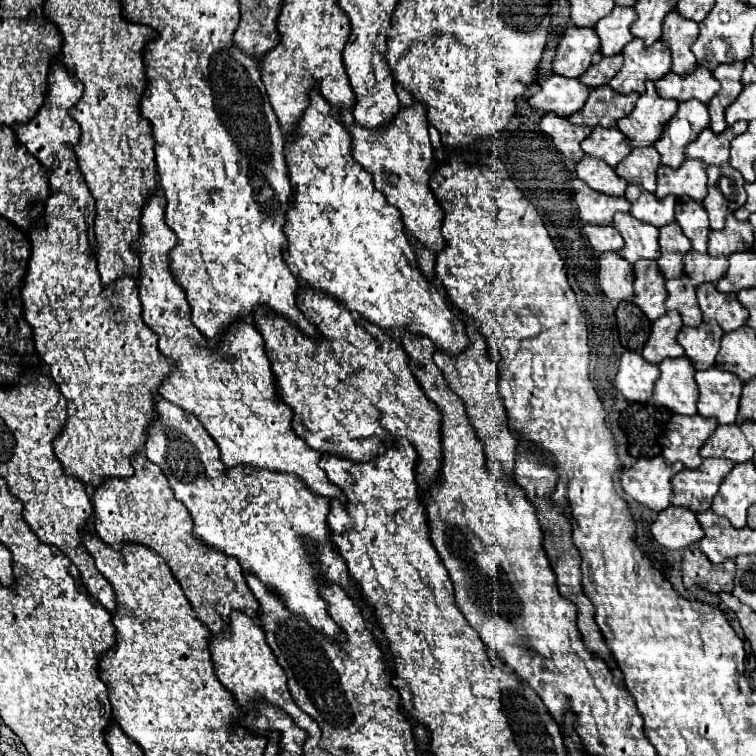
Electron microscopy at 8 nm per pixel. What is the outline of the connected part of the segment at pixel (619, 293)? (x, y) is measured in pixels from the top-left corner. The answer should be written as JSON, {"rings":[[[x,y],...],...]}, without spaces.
{"rings":[[[605,252],[599,256],[599,286],[607,300],[623,302],[633,296],[631,264],[619,252]]]}

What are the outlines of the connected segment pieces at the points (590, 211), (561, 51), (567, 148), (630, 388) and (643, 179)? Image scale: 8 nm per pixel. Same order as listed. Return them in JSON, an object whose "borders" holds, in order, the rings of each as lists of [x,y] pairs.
{"borders":[[[[573,180],[573,192],[577,202],[577,218],[581,224],[609,226],[615,212],[629,212],[627,198],[615,198],[595,192],[581,180]]],[[[567,28],[553,58],[553,74],[579,78],[599,56],[599,36],[593,28]]],[[[545,114],[539,122],[541,130],[551,138],[551,144],[569,160],[579,162],[583,158],[581,150],[581,140],[591,134],[591,128],[575,126],[567,118],[559,118],[555,114]]],[[[627,350],[619,362],[615,388],[625,396],[627,402],[647,404],[653,396],[653,386],[657,378],[659,378],[657,364],[647,364],[647,360],[643,360],[639,352]]],[[[653,146],[633,148],[631,154],[617,164],[615,172],[629,184],[639,184],[645,190],[655,192],[659,164],[661,164],[661,158]]]]}

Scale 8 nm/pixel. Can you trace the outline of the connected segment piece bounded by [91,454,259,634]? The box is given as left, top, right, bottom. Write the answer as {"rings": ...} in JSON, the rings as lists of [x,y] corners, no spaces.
{"rings":[[[133,454],[131,464],[135,468],[131,478],[109,478],[93,490],[91,502],[97,536],[105,544],[111,544],[111,548],[123,542],[137,542],[145,544],[147,548],[151,546],[159,556],[163,556],[197,618],[211,632],[227,632],[231,610],[257,614],[259,606],[247,588],[239,560],[235,560],[235,556],[223,554],[221,550],[205,546],[193,536],[192,518],[187,508],[175,500],[173,490],[157,464],[147,460],[143,454]]]}

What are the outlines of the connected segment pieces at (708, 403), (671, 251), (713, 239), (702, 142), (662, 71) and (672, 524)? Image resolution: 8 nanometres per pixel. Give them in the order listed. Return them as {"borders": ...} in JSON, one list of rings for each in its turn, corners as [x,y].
{"borders":[[[[711,366],[695,372],[695,384],[699,388],[697,412],[703,418],[715,418],[717,424],[735,424],[741,384],[731,372]]],[[[671,222],[659,230],[659,248],[661,256],[657,260],[659,272],[669,280],[669,278],[679,278],[683,274],[683,264],[681,258],[691,250],[691,242],[683,234],[677,222]]],[[[727,216],[723,230],[709,232],[709,248],[711,256],[729,256],[735,252],[753,250],[753,228],[749,222],[739,222],[735,216]]],[[[739,122],[733,124],[729,128],[725,128],[725,132],[721,132],[719,136],[715,136],[709,128],[705,128],[687,148],[685,148],[685,158],[691,160],[701,160],[707,166],[719,166],[723,162],[729,160],[729,148],[731,148],[731,140],[739,134],[743,134],[747,130],[747,122]]],[[[635,38],[623,48],[623,66],[609,86],[619,94],[641,94],[645,80],[661,80],[671,72],[671,54],[657,40],[653,46],[645,46],[643,40]]],[[[669,506],[657,514],[651,524],[653,538],[667,550],[685,550],[703,538],[703,530],[695,520],[695,512]]]]}

